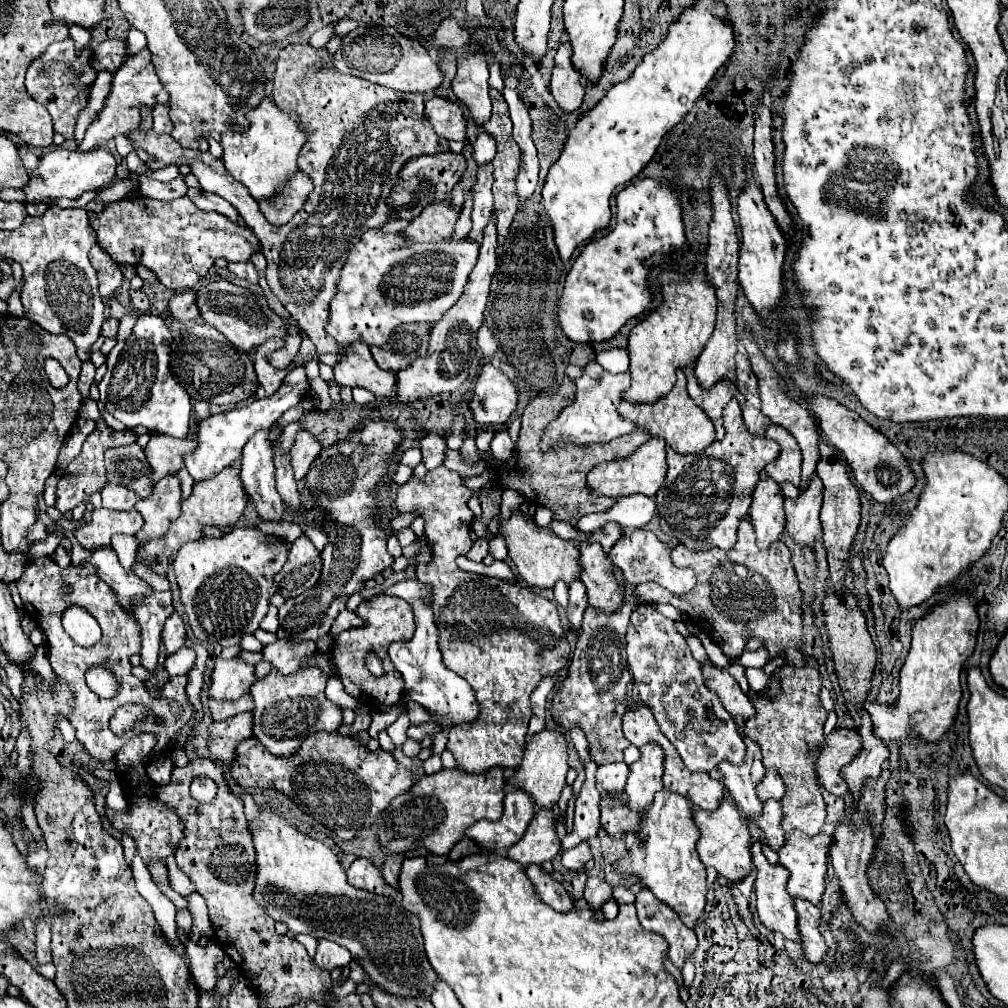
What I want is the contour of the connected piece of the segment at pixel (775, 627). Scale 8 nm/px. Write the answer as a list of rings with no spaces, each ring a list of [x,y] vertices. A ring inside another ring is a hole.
[[[744,517],[738,527],[738,541],[730,551],[720,547],[690,551],[678,543],[672,549],[672,563],[676,567],[692,567],[698,575],[696,587],[684,595],[674,595],[654,582],[642,583],[636,587],[636,597],[640,601],[668,604],[680,609],[696,627],[704,629],[728,657],[742,655],[746,645],[744,635],[748,635],[764,639],[770,657],[784,651],[790,665],[800,667],[806,663],[806,655],[800,647],[804,593],[790,563],[790,551],[784,543],[774,543],[768,549],[760,549],[756,545],[754,525],[748,517]]]

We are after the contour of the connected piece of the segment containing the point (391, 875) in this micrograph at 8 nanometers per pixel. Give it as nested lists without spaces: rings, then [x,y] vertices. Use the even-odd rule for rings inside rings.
[[[402,853],[386,855],[386,857],[384,857],[384,863],[382,863],[382,867],[380,867],[380,871],[382,871],[382,875],[384,875],[384,881],[390,883],[392,887],[396,887],[396,883],[398,883],[398,871],[400,871],[402,859],[404,859]]]

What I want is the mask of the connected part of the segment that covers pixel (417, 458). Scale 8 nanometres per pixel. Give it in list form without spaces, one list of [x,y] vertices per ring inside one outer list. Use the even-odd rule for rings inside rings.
[[[410,447],[410,449],[406,449],[406,451],[402,453],[402,457],[400,457],[400,463],[410,465],[410,467],[416,467],[420,461],[422,461],[420,447]]]

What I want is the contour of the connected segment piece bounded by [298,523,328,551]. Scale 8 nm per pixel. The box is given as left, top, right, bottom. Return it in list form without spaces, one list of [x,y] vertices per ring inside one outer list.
[[[298,523],[302,529],[304,529],[304,535],[308,535],[312,539],[312,543],[318,547],[318,551],[324,549],[324,545],[328,543],[328,537],[318,529],[318,527],[312,527],[308,523]]]

